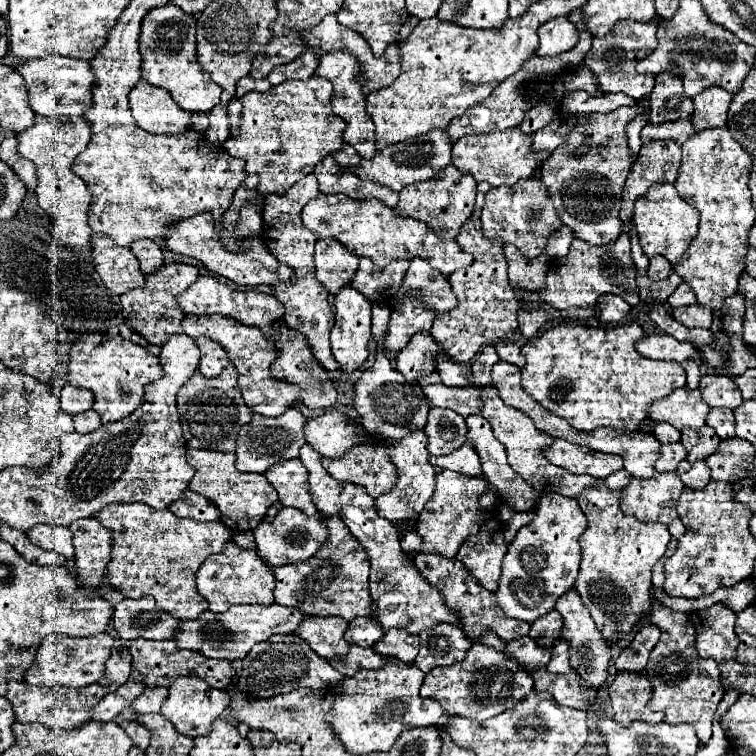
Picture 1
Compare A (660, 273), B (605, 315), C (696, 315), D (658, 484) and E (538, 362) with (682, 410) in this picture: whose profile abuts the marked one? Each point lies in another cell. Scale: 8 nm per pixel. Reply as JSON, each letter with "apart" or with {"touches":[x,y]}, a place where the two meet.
{"A":"apart","B":"apart","C":"apart","D":"apart","E":{"touches":[662,398]}}

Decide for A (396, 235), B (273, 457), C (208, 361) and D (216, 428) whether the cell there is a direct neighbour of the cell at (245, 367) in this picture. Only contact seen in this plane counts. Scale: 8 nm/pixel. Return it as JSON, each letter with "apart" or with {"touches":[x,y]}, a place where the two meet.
{"A":"apart","B":{"touches":[275,415]},"C":{"touches":[218,343]},"D":{"touches":[239,389]}}

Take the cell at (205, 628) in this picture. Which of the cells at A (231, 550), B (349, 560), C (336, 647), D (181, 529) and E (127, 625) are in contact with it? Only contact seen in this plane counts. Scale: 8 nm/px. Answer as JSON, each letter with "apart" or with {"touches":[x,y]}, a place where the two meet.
{"A":{"touches":[240,604]},"B":{"touches":[291,607]},"C":{"touches":[299,623]},"D":{"touches":[195,617]},"E":{"touches":[177,629]}}

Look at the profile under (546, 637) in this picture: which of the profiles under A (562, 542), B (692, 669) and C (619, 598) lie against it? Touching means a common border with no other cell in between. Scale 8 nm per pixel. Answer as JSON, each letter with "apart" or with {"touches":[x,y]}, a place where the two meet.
{"A":{"touches":[541,615]},"B":"apart","C":"apart"}

